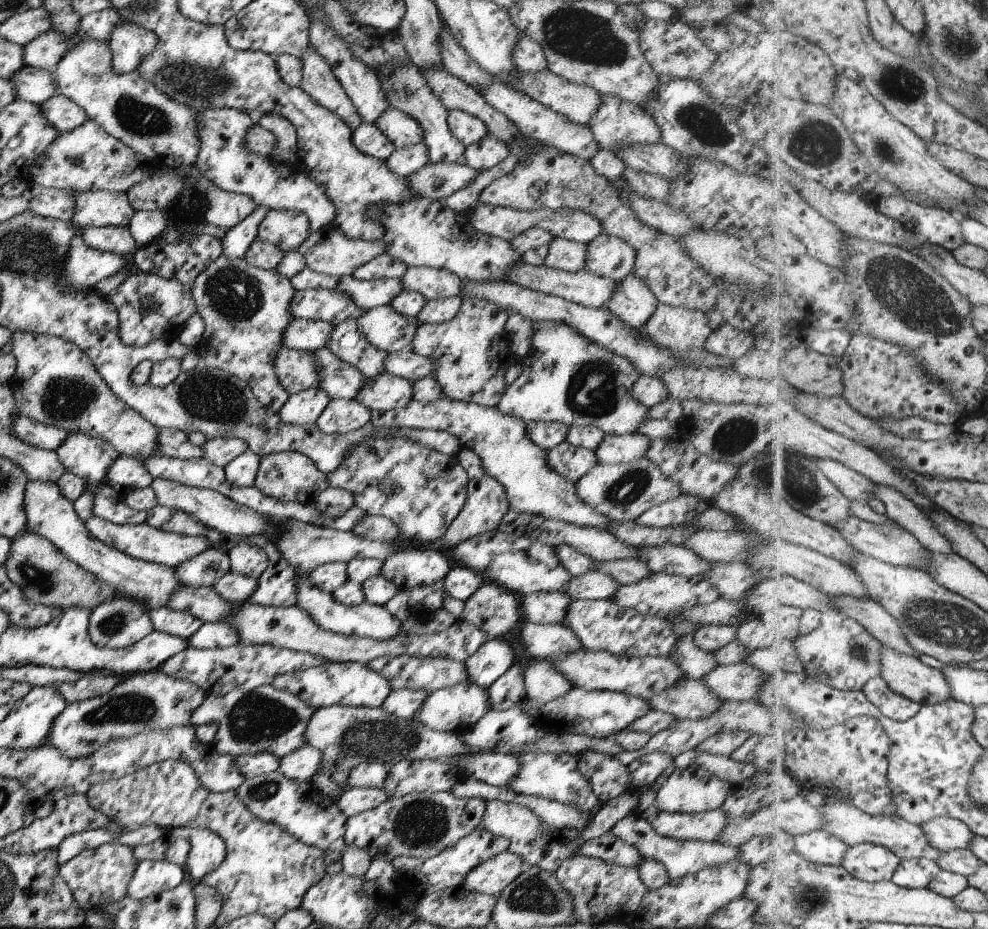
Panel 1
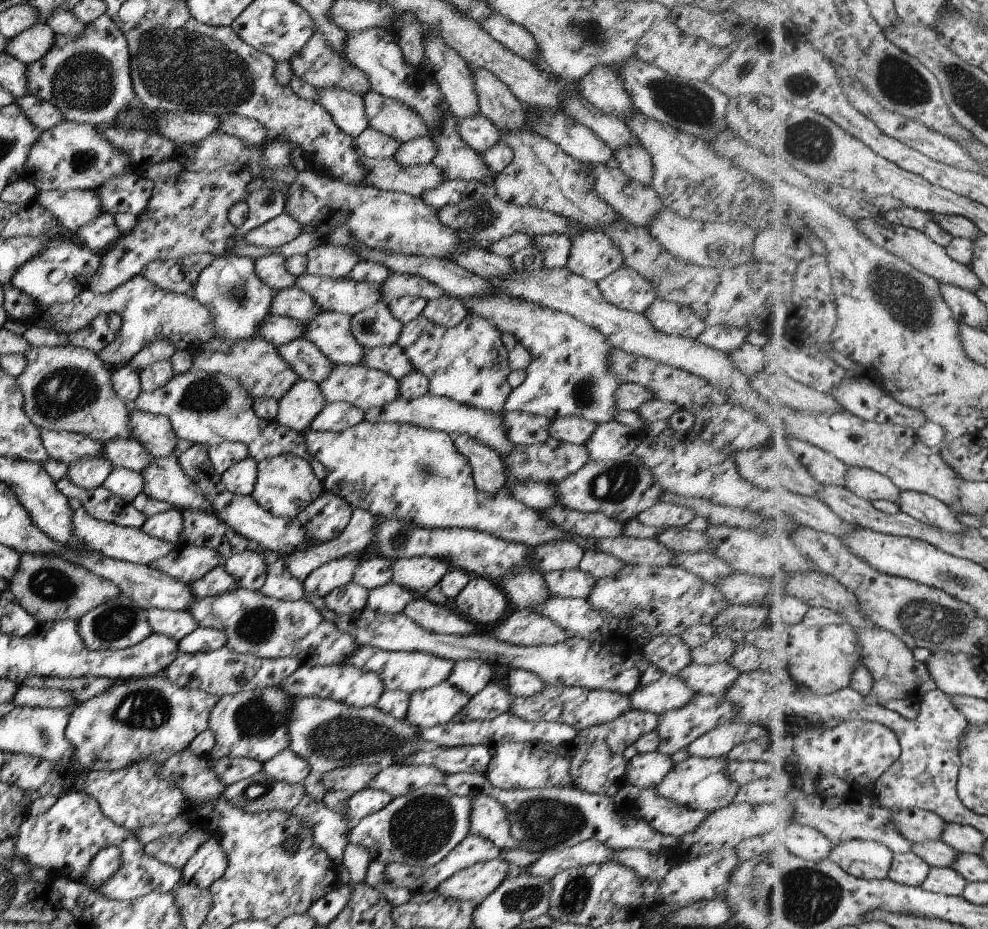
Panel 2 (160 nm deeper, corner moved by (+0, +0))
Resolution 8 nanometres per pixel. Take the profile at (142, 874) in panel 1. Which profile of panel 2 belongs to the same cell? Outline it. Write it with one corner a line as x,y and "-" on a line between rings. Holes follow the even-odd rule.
73,788
56,797
55,804
43,814
28,814
19,825
14,843
17,856
29,865
43,866
51,878
61,876
81,884
83,882
79,880
88,869
94,854
105,846
116,846
120,850
119,868
95,890
108,899
130,901
150,892
169,893
173,887
182,884
180,870
147,856
143,852
144,846
136,840
132,831
113,824
112,820
102,814
98,802
92,796

